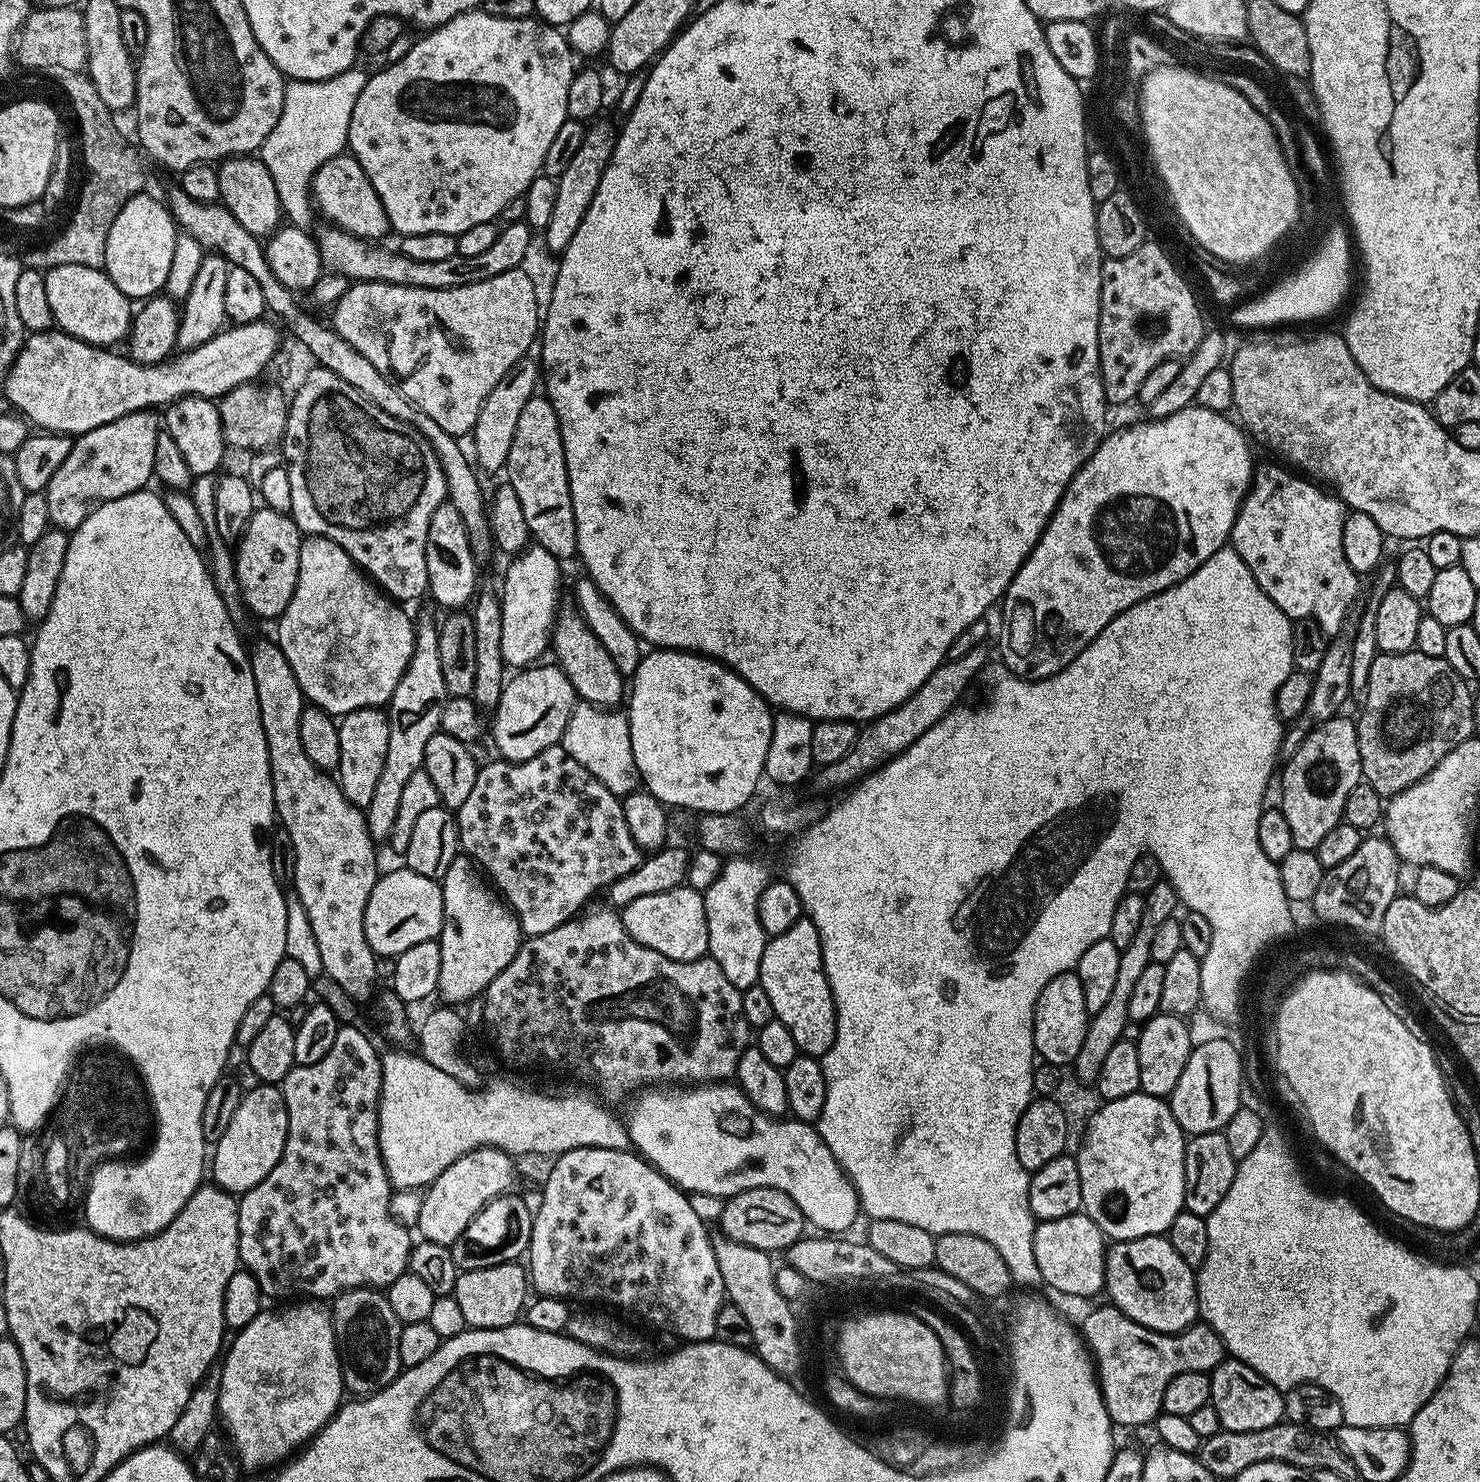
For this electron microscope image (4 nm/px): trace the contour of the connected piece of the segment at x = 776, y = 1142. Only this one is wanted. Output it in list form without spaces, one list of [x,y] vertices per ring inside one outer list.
[[[717,1082],[685,1088],[652,1086],[641,1091],[632,1102],[632,1109],[626,1115],[632,1148],[688,1194],[697,1192],[727,1198],[751,1188],[782,1190],[782,1194],[794,1198],[805,1221],[824,1234],[847,1233],[844,1231],[855,1222],[856,1216],[861,1215],[856,1187],[848,1181],[848,1175],[836,1160],[836,1153],[822,1142],[819,1131],[811,1123],[795,1118],[777,1118],[758,1110],[735,1083]]]

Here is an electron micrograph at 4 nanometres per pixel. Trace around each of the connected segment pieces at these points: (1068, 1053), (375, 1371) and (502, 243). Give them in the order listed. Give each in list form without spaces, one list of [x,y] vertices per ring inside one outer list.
[[[1075,971],[1058,974],[1042,986],[1034,1010],[1034,1046],[1041,1061],[1061,1066],[1071,1065],[1078,1050],[1082,1050],[1082,1038],[1086,1038],[1090,1014],[1086,1010],[1086,998],[1082,998],[1082,982]]]
[[[351,1288],[341,1292],[331,1301],[332,1329],[336,1335],[336,1349],[340,1355],[340,1369],[344,1375],[344,1387],[353,1397],[371,1396],[380,1388],[385,1388],[394,1378],[400,1375],[402,1365],[398,1358],[398,1338],[401,1322],[390,1310],[390,1302],[383,1291],[375,1288]]]
[[[324,222],[315,229],[314,239],[320,251],[320,263],[329,272],[345,275],[350,282],[361,280],[381,280],[387,284],[401,284],[411,288],[429,288],[442,290],[463,284],[482,282],[486,278],[494,278],[494,274],[506,274],[506,270],[519,268],[525,257],[526,246],[534,238],[533,229],[527,223],[505,224],[500,228],[500,236],[483,254],[473,256],[455,255],[442,262],[414,262],[406,258],[399,250],[387,252],[379,243],[363,240],[346,230],[337,228],[335,224]]]

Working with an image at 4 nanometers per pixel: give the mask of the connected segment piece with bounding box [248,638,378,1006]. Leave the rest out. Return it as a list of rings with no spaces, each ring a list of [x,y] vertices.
[[[275,639],[260,640],[256,645],[251,645],[248,661],[250,662],[250,670],[254,674],[254,690],[258,690],[258,710],[260,711],[260,721],[262,722],[262,730],[266,734],[266,750],[270,758],[270,774],[272,775],[272,789],[274,790],[274,806],[276,807],[276,816],[282,823],[283,831],[290,834],[290,842],[294,842],[294,874],[291,883],[294,885],[294,891],[298,898],[301,899],[302,906],[305,907],[306,916],[309,918],[310,926],[313,927],[315,941],[318,944],[319,953],[322,956],[322,966],[324,967],[323,975],[334,978],[334,982],[338,982],[338,986],[342,986],[342,990],[346,990],[346,994],[350,994],[350,998],[356,1000],[357,1005],[364,1006],[364,1003],[371,1001],[377,995],[378,979],[375,974],[375,960],[377,955],[373,952],[370,942],[366,942],[366,926],[364,919],[366,918],[366,902],[370,902],[370,890],[374,890],[378,879],[378,871],[376,872],[376,848],[377,841],[373,840],[370,830],[368,829],[368,817],[358,807],[354,806],[346,798],[346,794],[340,789],[339,783],[329,773],[322,771],[318,766],[314,766],[314,762],[310,762],[310,758],[306,758],[306,750],[302,750],[302,738],[298,735],[298,722],[302,722],[302,710],[306,707],[304,691],[298,686],[298,678],[294,678],[294,670],[290,670],[290,662],[286,662],[286,654],[282,654],[279,644]]]

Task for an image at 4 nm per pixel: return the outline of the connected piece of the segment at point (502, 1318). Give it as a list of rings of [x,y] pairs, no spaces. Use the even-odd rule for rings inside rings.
[[[513,1262],[460,1272],[456,1278],[454,1295],[469,1329],[505,1328],[521,1319],[529,1299],[528,1292],[530,1293],[529,1273],[523,1263]]]

